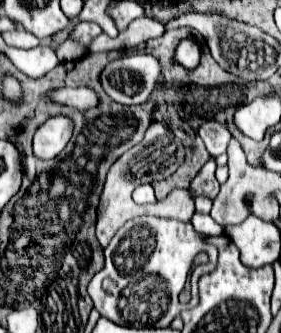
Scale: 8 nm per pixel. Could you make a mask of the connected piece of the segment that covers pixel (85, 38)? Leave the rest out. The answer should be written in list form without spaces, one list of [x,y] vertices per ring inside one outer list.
[[[81,21],[77,23],[77,27],[71,31],[69,39],[75,39],[75,43],[81,43],[81,45],[87,45],[91,43],[93,37],[97,37],[101,33],[101,27],[95,25],[95,23],[87,23],[87,21]]]

